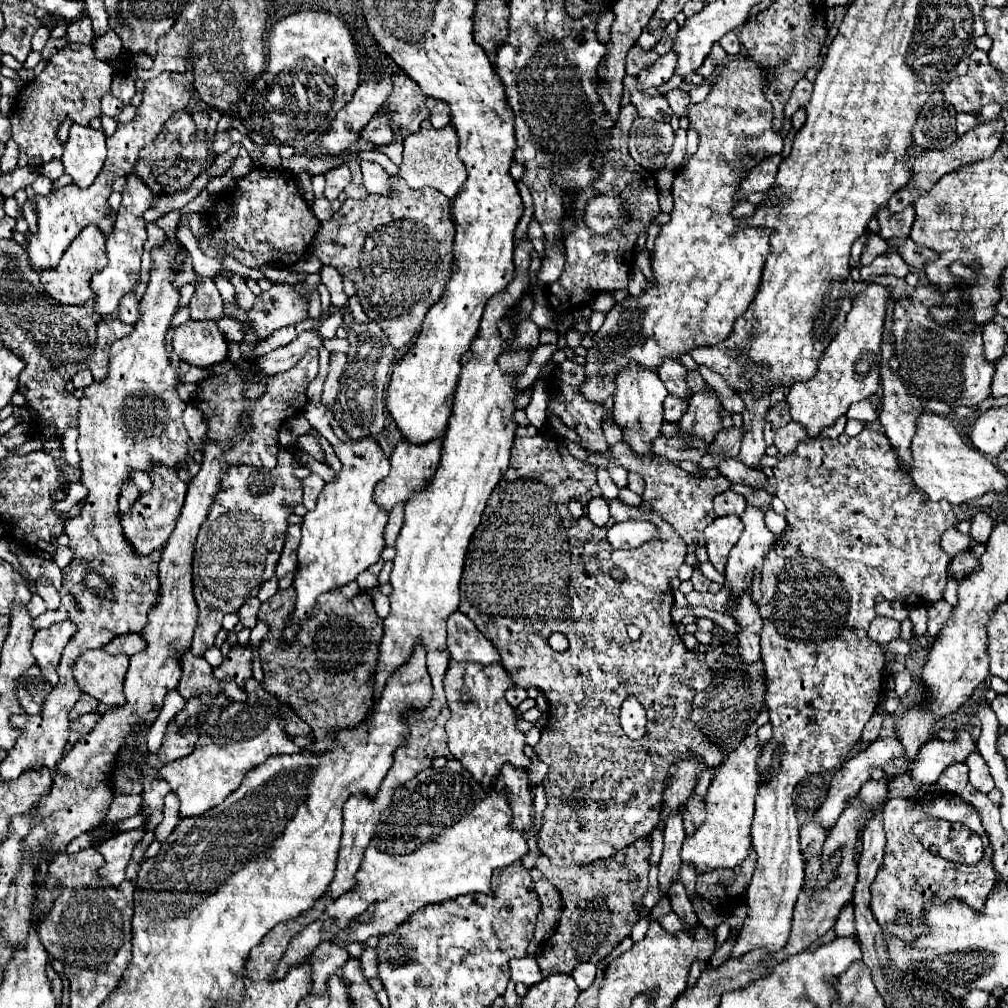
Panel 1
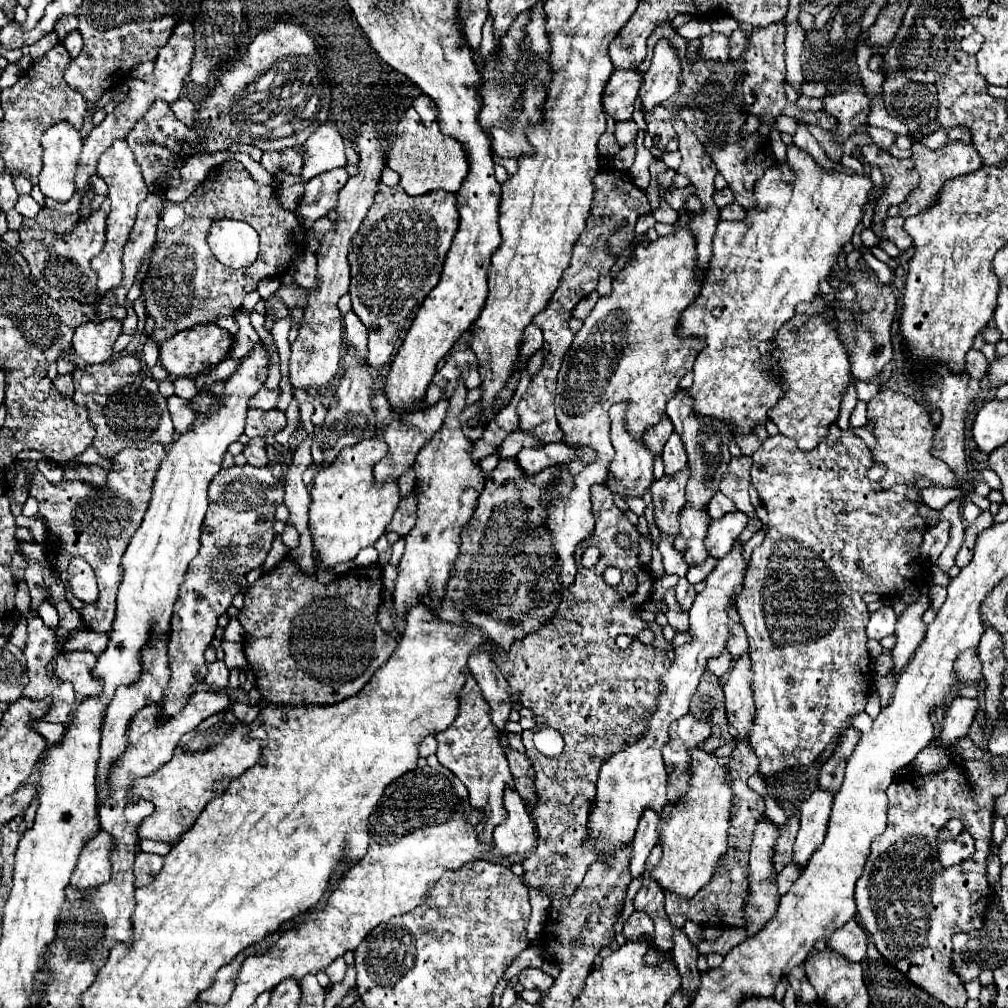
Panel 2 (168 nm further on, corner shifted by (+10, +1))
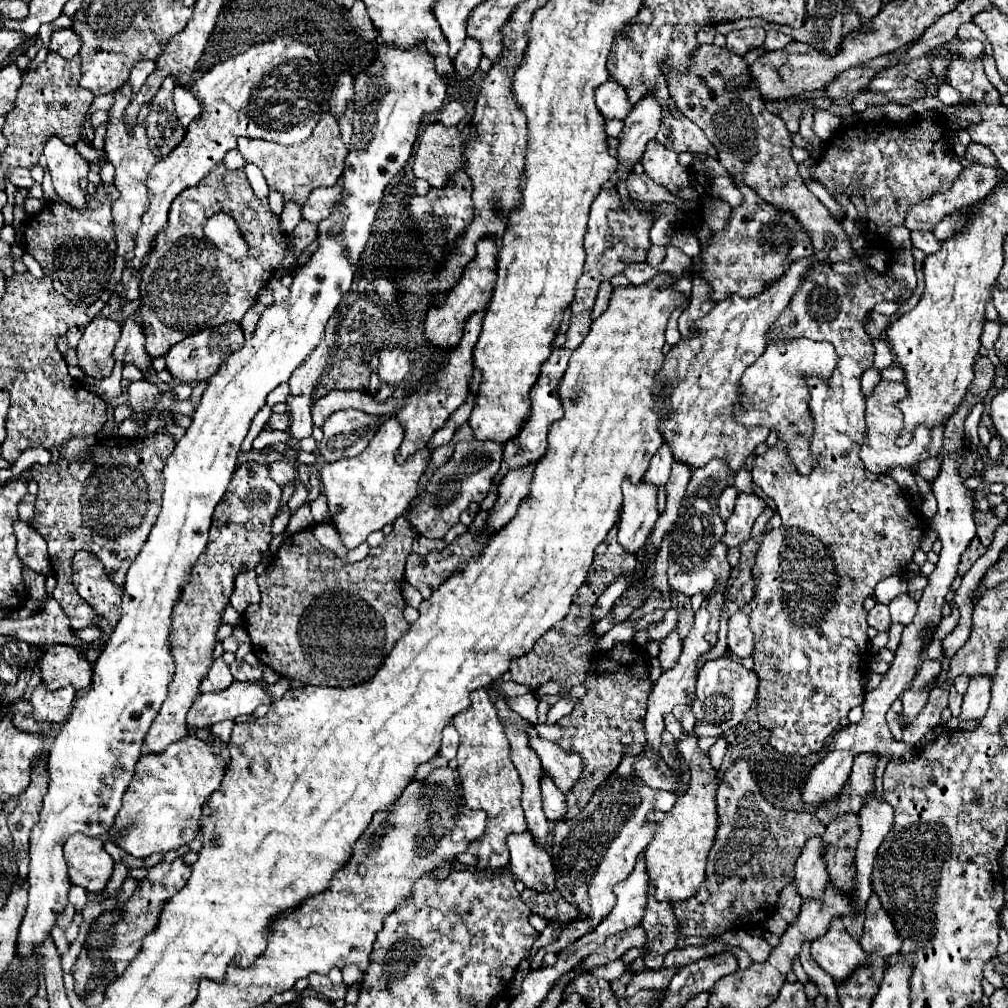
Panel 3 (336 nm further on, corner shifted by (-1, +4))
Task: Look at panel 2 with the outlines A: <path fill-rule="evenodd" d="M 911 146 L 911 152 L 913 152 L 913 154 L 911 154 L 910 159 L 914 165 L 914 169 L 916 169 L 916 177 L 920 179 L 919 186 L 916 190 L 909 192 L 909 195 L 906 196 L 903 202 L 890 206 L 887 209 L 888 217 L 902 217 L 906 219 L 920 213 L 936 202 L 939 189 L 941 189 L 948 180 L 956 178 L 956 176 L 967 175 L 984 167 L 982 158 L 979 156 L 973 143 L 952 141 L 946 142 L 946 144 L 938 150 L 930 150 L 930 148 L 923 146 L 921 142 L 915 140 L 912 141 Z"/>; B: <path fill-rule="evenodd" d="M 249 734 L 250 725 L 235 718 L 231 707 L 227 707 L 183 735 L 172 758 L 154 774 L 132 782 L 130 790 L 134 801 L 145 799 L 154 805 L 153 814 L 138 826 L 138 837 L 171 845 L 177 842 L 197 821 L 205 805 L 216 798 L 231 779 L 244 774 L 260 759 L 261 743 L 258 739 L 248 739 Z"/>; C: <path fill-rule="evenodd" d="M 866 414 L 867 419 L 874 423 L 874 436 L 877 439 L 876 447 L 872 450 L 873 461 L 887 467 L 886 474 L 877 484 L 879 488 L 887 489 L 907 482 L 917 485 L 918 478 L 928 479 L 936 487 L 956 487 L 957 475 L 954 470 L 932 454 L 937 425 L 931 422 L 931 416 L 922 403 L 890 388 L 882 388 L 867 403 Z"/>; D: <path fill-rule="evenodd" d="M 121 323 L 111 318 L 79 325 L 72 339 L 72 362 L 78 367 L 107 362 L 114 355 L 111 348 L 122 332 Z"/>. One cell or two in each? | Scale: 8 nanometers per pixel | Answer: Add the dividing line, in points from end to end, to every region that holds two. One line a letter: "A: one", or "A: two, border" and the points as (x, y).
A: one
B: one
C: one
D: one

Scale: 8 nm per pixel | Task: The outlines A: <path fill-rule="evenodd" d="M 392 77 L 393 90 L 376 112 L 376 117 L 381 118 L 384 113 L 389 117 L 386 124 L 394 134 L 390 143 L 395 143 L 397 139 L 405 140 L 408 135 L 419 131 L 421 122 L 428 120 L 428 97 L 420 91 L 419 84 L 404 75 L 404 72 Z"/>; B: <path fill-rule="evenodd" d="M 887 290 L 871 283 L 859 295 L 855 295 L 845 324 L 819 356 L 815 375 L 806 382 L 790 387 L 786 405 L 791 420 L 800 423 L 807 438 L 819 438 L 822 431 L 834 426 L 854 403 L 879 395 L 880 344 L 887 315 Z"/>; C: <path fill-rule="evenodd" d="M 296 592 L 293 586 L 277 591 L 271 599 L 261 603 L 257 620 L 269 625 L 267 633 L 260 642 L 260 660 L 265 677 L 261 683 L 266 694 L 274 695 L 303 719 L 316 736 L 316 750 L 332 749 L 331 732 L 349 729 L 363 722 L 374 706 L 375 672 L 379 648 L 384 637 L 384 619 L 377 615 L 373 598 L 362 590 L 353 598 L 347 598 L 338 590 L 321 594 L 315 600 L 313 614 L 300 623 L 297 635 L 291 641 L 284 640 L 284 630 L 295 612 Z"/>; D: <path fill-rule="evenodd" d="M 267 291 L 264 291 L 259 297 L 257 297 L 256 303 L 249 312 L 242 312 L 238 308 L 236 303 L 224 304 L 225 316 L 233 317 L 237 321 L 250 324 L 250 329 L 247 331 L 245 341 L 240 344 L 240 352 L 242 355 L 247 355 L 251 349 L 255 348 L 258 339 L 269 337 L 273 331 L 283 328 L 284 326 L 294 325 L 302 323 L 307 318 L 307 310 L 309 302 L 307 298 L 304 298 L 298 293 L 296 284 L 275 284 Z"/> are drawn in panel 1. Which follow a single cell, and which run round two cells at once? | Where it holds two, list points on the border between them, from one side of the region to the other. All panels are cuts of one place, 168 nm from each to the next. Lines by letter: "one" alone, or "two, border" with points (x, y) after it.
A: one
B: one
C: one
D: one

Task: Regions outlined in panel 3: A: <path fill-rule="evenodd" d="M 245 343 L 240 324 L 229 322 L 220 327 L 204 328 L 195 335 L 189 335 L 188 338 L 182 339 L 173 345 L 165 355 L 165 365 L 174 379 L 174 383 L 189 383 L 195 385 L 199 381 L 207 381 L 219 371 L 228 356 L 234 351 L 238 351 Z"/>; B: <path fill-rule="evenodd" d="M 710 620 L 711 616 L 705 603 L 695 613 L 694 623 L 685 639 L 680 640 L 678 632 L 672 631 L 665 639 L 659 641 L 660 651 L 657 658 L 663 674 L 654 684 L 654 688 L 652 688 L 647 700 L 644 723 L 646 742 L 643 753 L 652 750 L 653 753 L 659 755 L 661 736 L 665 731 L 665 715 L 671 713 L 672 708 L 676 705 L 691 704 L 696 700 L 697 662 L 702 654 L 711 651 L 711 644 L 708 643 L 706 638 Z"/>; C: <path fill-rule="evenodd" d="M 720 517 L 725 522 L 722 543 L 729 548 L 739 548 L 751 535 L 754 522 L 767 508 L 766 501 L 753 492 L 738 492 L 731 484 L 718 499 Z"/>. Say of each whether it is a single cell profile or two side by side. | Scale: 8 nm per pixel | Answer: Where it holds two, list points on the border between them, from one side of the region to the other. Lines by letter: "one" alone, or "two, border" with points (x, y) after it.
A: one
B: two, border (683, 640), (681, 650), (674, 664), (663, 672)
C: two, border (739, 492), (731, 515), (724, 521)

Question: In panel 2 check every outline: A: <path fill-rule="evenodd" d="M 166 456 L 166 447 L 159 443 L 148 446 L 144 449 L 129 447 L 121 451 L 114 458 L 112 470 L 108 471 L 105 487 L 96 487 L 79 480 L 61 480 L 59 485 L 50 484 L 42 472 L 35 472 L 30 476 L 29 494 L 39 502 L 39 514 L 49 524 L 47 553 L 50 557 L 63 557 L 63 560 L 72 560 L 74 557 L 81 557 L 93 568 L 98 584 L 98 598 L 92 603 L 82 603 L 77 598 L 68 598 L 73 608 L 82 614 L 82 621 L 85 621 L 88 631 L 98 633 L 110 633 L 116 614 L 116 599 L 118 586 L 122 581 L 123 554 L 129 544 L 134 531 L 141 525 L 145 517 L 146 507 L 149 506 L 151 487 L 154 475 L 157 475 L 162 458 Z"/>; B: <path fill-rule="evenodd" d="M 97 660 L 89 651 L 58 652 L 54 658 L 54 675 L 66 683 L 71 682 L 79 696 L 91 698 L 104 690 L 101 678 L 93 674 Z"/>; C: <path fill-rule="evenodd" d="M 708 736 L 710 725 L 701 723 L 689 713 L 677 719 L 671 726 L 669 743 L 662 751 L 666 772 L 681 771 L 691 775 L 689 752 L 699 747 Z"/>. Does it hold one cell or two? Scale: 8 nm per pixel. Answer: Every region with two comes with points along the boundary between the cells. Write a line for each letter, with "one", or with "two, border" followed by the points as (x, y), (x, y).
A: one
B: one
C: one

